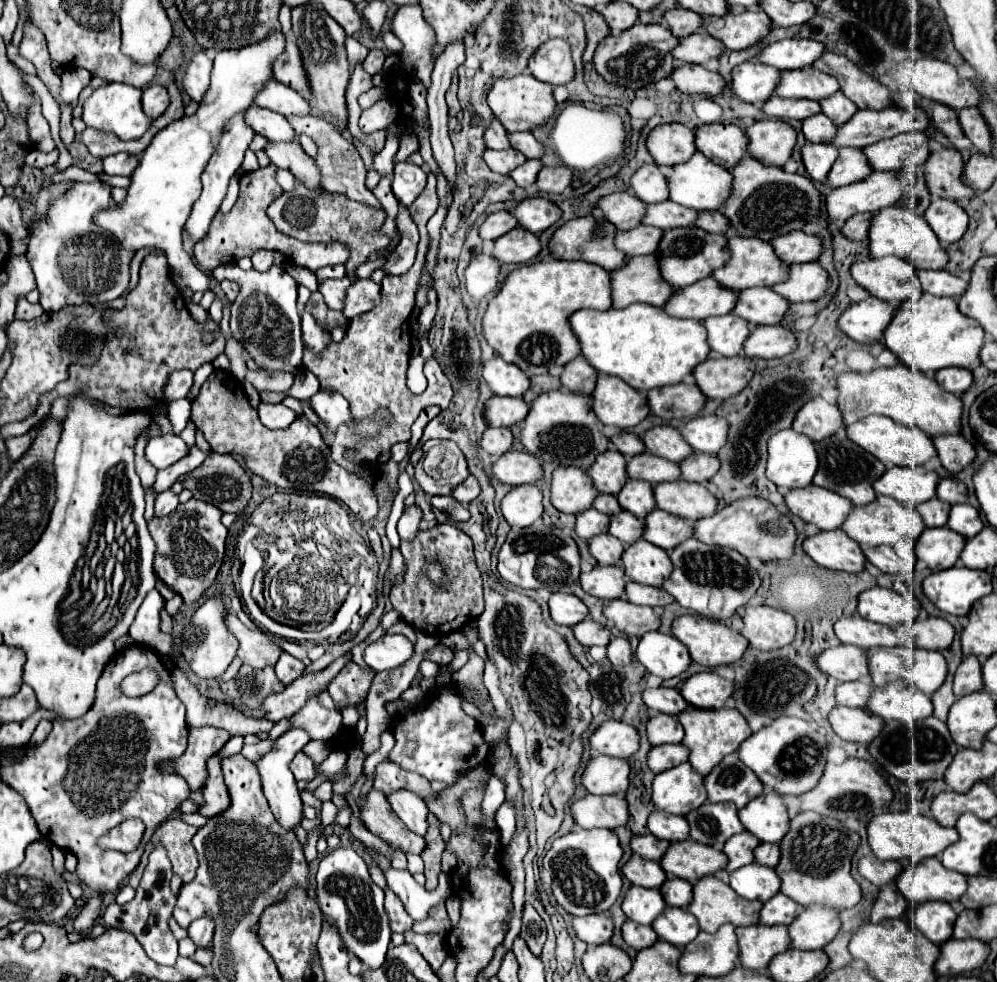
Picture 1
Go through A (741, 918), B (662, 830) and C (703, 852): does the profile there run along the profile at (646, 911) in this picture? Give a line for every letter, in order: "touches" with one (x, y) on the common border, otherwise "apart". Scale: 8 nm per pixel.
A: apart
B: apart
C: apart

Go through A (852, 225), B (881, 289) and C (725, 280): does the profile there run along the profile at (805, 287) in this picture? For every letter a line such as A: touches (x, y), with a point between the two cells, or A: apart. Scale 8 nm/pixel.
A: apart
B: apart
C: touches (784, 280)

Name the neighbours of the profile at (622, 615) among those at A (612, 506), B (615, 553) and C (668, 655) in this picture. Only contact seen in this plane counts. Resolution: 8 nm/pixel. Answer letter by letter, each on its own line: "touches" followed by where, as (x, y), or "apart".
A: apart
B: apart
C: touches (648, 632)

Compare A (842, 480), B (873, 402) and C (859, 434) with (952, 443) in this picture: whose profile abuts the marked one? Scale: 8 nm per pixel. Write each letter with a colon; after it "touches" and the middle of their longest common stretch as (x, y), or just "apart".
A: apart
B: touches (946, 433)
C: touches (935, 446)

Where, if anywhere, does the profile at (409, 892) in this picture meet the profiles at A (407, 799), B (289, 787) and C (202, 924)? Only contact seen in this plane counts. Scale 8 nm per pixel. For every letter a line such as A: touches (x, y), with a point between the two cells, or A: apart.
A: apart
B: apart
C: apart

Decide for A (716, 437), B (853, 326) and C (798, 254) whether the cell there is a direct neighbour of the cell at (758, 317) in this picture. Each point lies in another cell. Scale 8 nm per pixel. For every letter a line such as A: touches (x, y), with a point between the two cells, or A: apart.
A: apart
B: apart
C: apart

